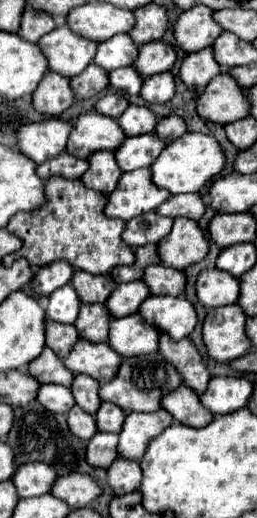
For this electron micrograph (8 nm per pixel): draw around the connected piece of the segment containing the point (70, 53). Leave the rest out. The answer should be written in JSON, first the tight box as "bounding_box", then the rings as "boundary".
{"bounding_box":[39,25,99,77],"boundary":[[[67,25],[53,29],[39,41],[45,57],[49,57],[49,69],[65,73],[65,77],[79,75],[95,57],[99,41],[85,39],[73,33]]]}

